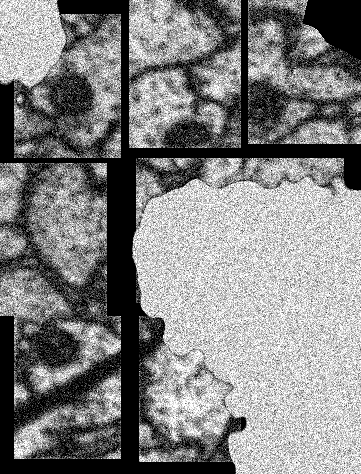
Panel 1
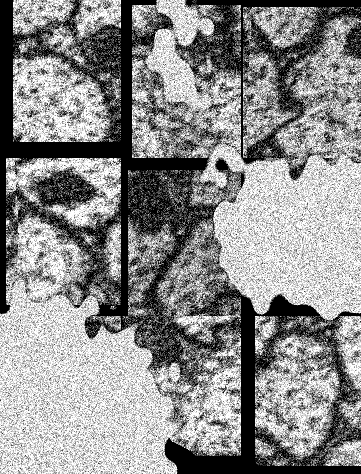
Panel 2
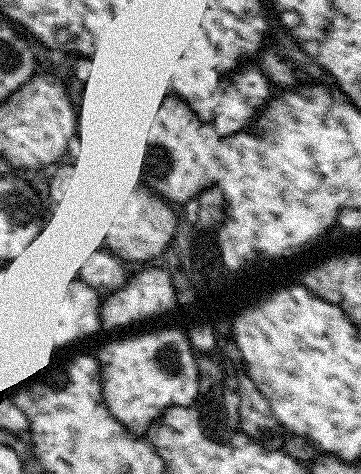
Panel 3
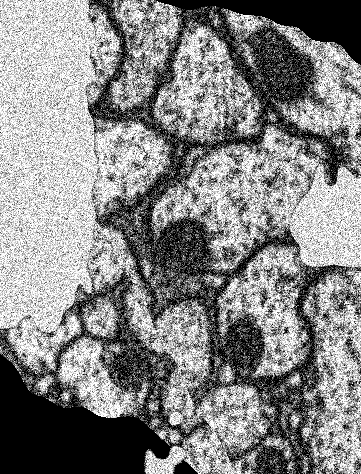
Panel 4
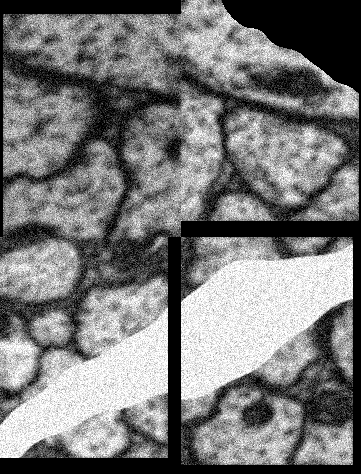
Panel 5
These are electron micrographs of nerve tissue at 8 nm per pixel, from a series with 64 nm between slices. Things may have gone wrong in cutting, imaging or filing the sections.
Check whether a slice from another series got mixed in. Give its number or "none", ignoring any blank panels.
none

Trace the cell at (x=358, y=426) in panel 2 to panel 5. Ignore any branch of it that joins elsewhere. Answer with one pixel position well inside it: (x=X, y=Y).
(x=54, y=328)

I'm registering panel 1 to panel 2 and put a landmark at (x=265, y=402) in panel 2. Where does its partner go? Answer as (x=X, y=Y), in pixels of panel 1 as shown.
(x=99, y=222)

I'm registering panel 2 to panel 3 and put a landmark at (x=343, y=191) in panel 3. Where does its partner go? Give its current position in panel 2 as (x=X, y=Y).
(x=303, y=124)

